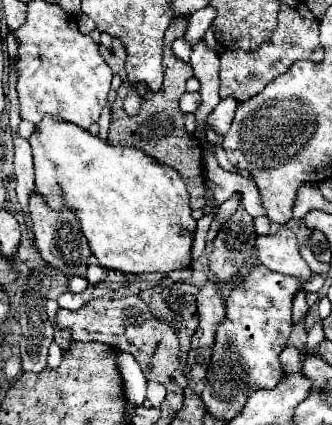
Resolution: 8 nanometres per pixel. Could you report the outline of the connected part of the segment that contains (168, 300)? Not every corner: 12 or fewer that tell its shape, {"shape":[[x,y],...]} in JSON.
{"shape":[[186,282],[140,292],[152,314],[180,332],[182,356],[198,328],[198,288]]}

